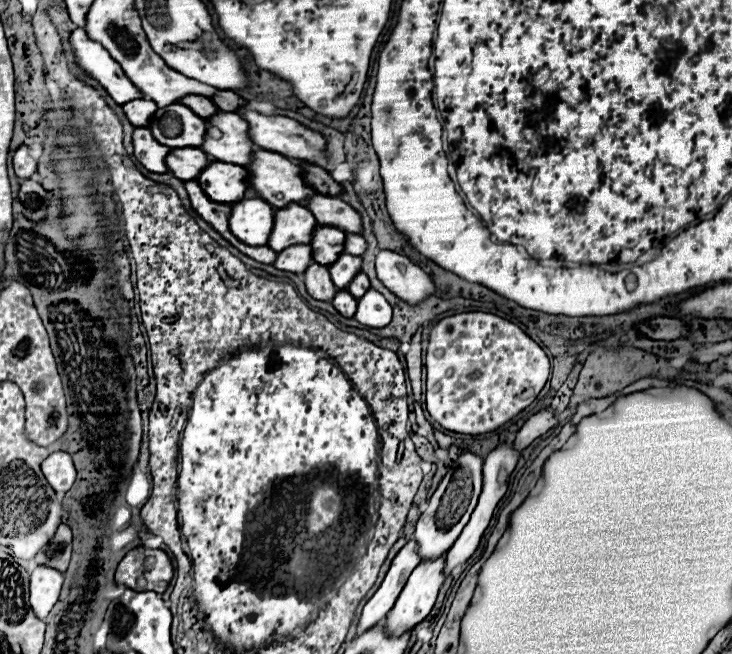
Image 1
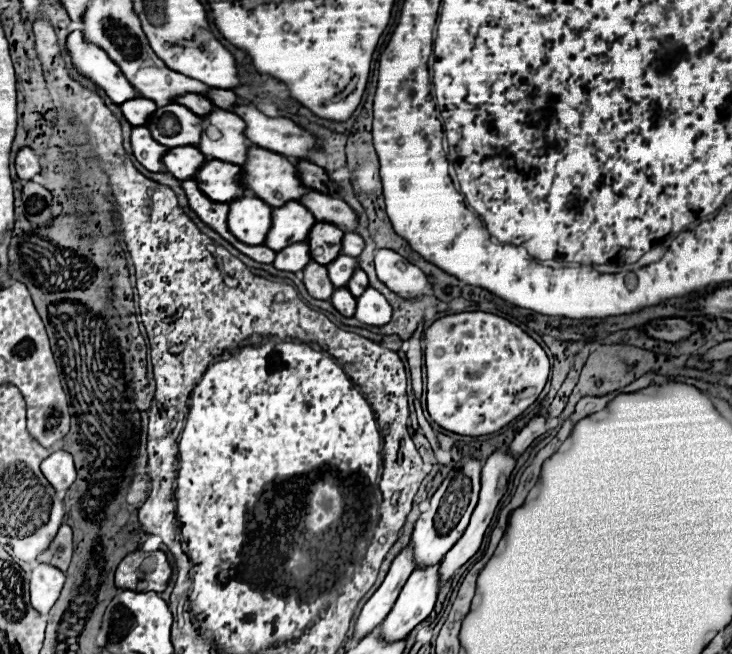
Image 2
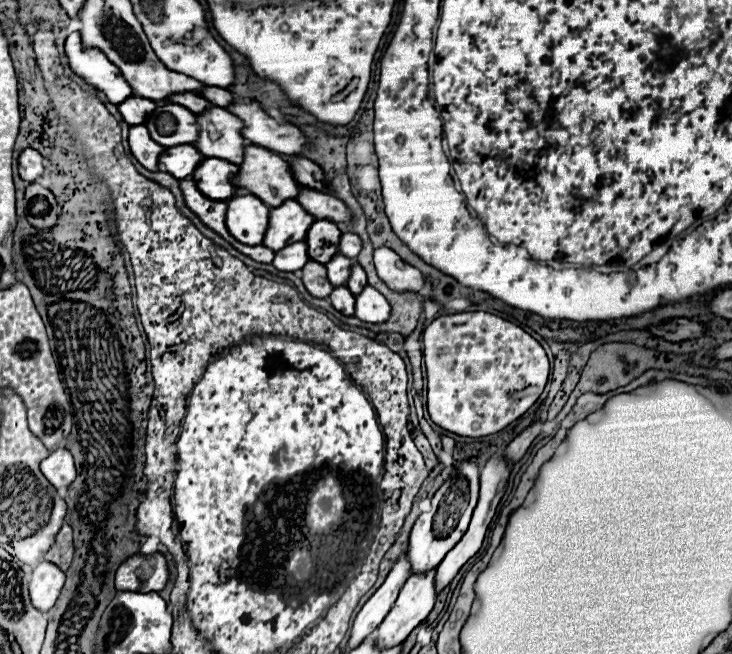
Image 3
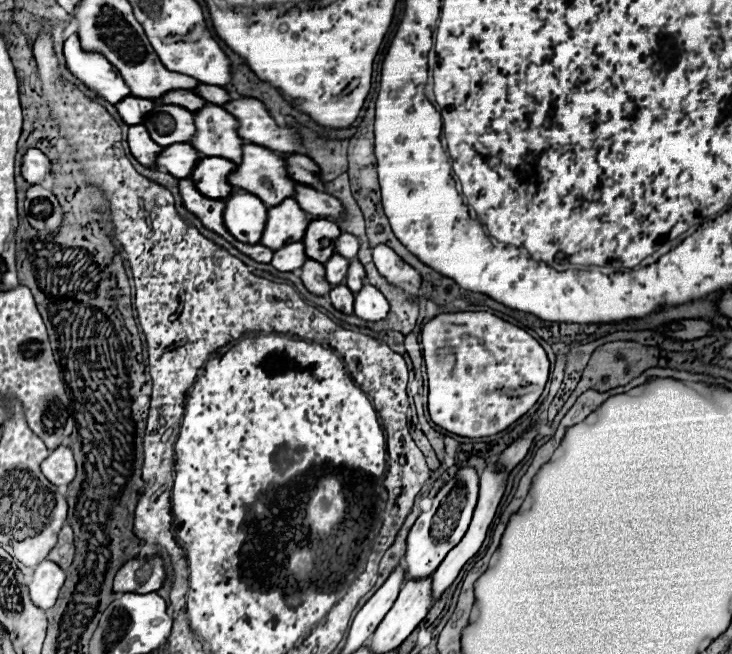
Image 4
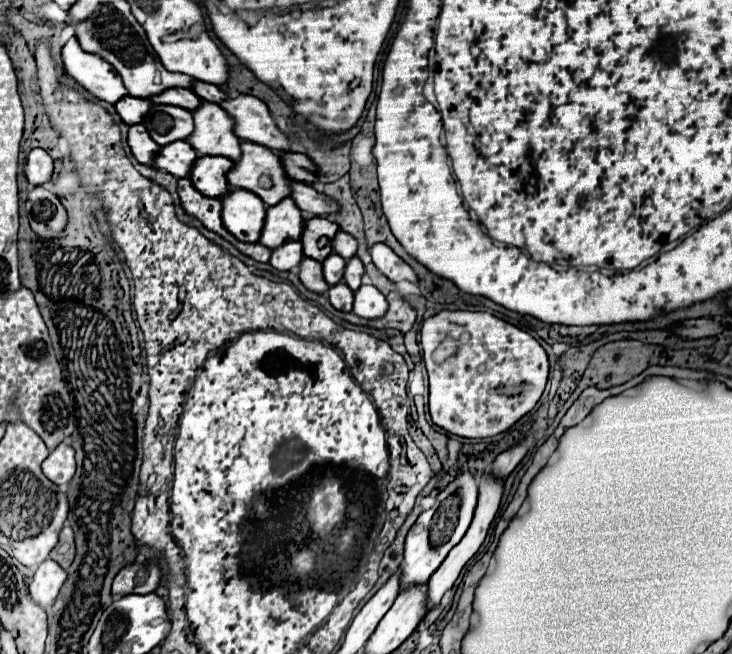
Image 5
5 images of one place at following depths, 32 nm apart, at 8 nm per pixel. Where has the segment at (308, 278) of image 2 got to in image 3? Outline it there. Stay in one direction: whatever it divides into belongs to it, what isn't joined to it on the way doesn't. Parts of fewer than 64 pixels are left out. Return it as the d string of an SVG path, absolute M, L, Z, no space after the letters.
M308 260L308 262L304 264L304 268L302 268L302 282L304 282L306 290L308 290L312 296L316 296L316 298L326 298L326 296L330 296L330 292L332 292L332 288L334 288L334 286L328 282L328 278L326 278L326 268L324 268L324 264L314 262L314 260Z

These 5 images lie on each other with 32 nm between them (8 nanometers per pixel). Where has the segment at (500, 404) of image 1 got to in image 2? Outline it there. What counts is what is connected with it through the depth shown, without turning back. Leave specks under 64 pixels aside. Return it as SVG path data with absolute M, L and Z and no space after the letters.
M460 312L438 318L424 334L426 340L427 410L444 430L462 436L484 436L504 428L536 402L550 376L550 362L542 346L530 338L520 326L488 314Z

